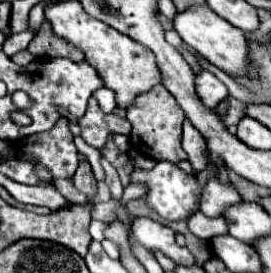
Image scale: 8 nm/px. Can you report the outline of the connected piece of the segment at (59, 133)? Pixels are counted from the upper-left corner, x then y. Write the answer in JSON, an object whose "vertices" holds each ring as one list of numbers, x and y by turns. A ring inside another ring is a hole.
{"vertices":[[62,117,50,131,34,133,20,139,18,151,34,155,36,165,44,165,54,179,70,179,78,167,78,149,70,133,70,121]]}

